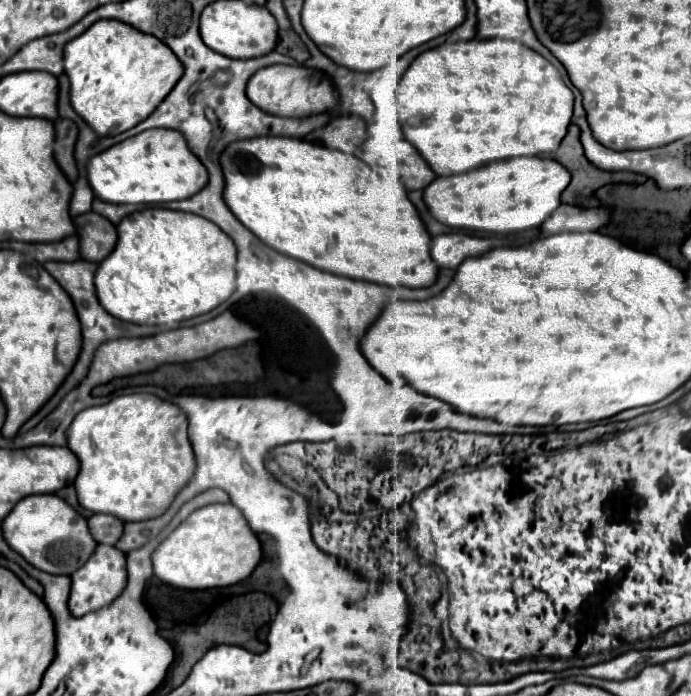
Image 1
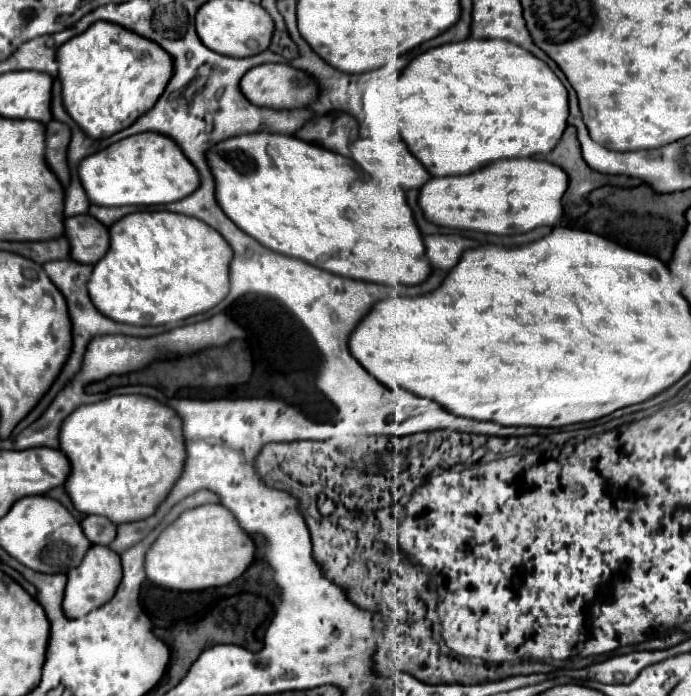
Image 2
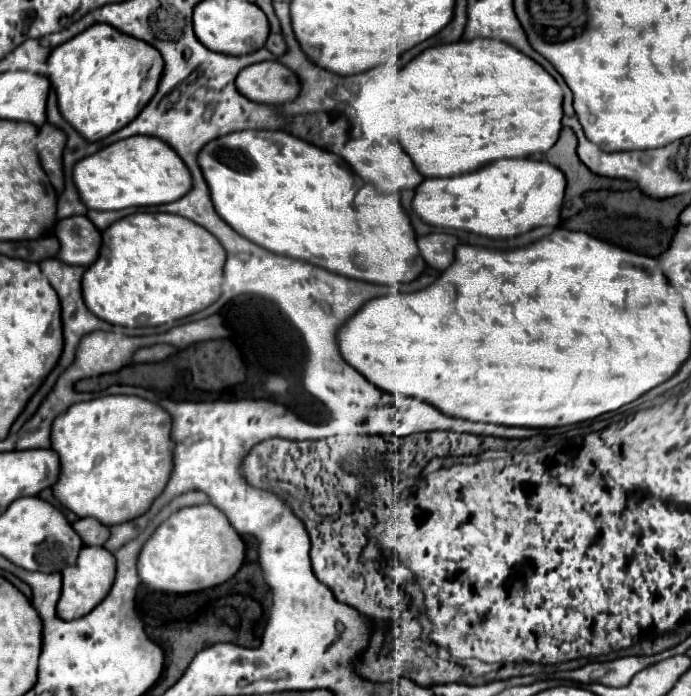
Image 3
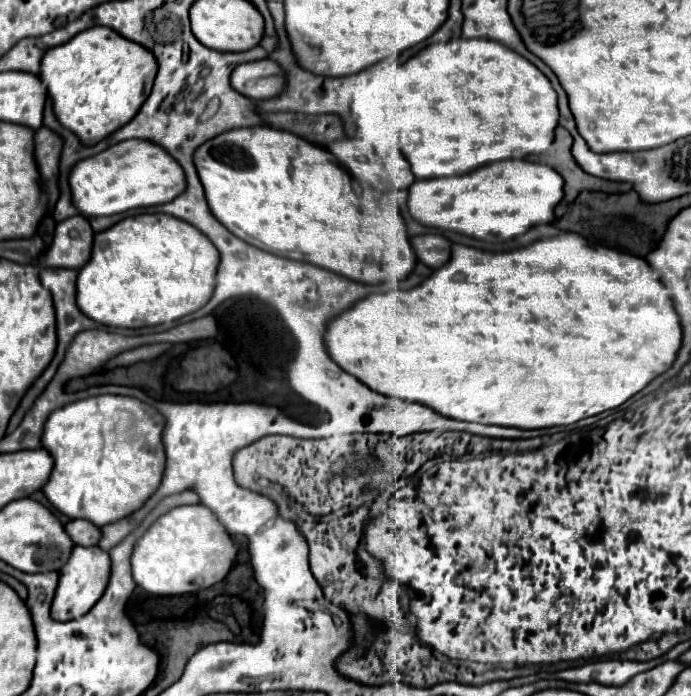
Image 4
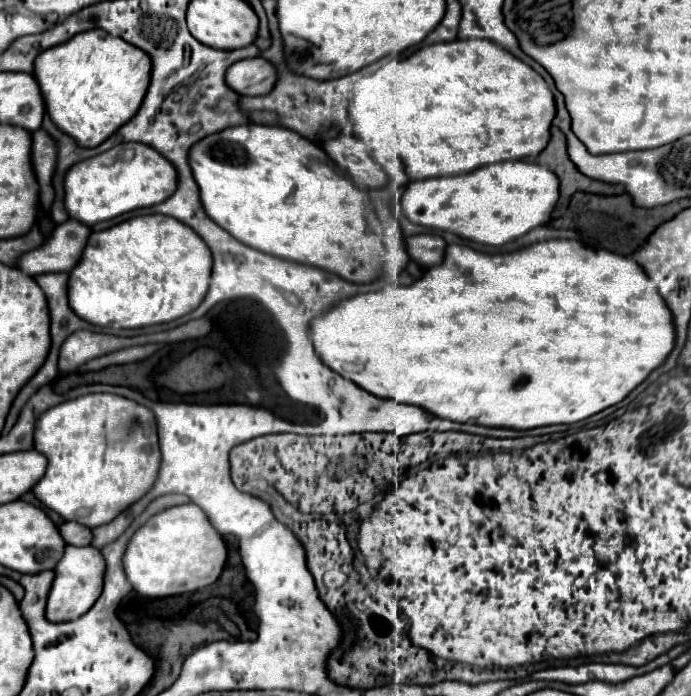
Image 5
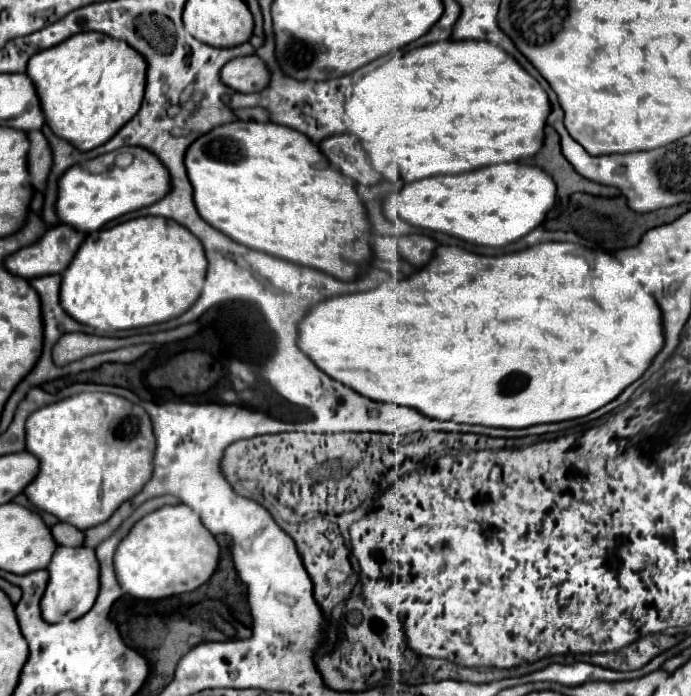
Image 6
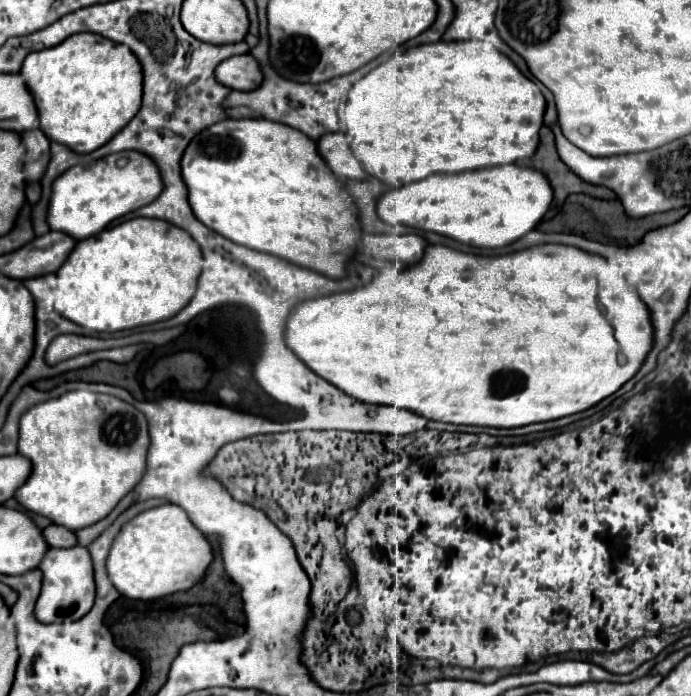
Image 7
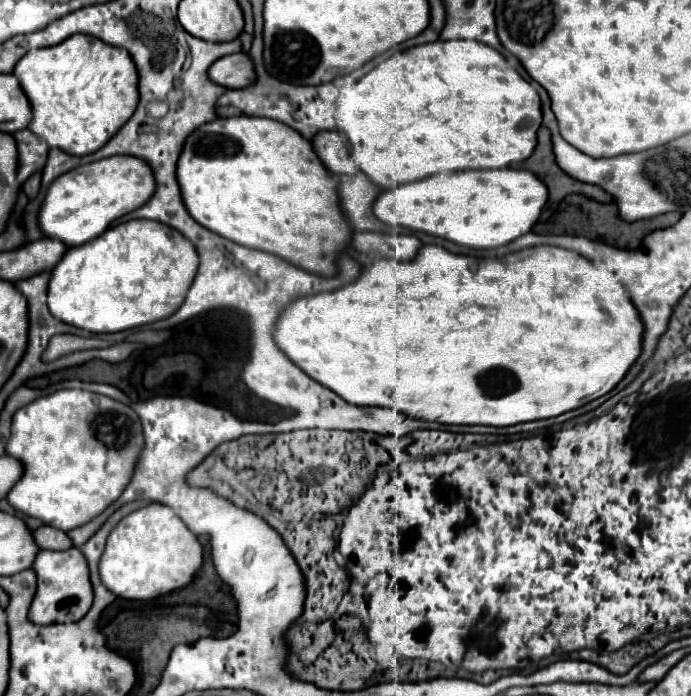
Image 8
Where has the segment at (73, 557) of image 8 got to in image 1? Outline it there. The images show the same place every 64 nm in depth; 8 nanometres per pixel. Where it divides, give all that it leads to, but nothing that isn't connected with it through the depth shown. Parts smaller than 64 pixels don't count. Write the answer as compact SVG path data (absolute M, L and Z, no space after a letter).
M98 544L92 556L86 560L82 568L78 568L72 576L72 588L70 588L70 598L68 598L68 610L72 616L84 616L90 610L98 610L106 604L110 604L126 584L126 560L124 552L116 550L114 546Z

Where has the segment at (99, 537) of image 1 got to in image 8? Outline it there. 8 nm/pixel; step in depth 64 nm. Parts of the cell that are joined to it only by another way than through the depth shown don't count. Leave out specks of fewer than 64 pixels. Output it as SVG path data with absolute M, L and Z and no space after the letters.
M40 526L32 536L40 550L68 550L72 546L72 540L66 536L66 532L48 526Z

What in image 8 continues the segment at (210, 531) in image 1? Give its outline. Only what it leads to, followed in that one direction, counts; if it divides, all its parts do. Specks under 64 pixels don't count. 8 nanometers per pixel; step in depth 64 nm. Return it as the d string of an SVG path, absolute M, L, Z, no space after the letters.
M148 504L140 510L134 510L112 528L98 566L100 580L112 594L126 600L152 600L192 582L196 570L202 566L202 544L192 532L188 532L172 508L162 504Z

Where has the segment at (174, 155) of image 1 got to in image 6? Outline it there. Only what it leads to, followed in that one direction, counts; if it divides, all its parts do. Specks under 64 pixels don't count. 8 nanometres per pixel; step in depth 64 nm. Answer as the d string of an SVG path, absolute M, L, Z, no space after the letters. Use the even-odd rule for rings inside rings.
M126 146L68 168L58 182L56 216L60 224L66 224L82 234L90 234L100 230L104 224L108 224L118 216L154 204L168 192L168 188L170 188L170 178L162 162L144 148ZM122 152L128 152L132 156L132 164L126 168L116 166L116 156Z

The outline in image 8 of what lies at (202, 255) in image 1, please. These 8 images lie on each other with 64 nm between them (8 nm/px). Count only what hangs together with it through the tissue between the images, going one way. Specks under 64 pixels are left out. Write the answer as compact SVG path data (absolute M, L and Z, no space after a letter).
M128 220L108 228L102 236L90 240L88 244L66 250L62 260L50 272L48 310L56 320L94 334L138 328L168 318L180 308L196 276L196 268L198 254L192 248L192 242L180 232L152 220Z

